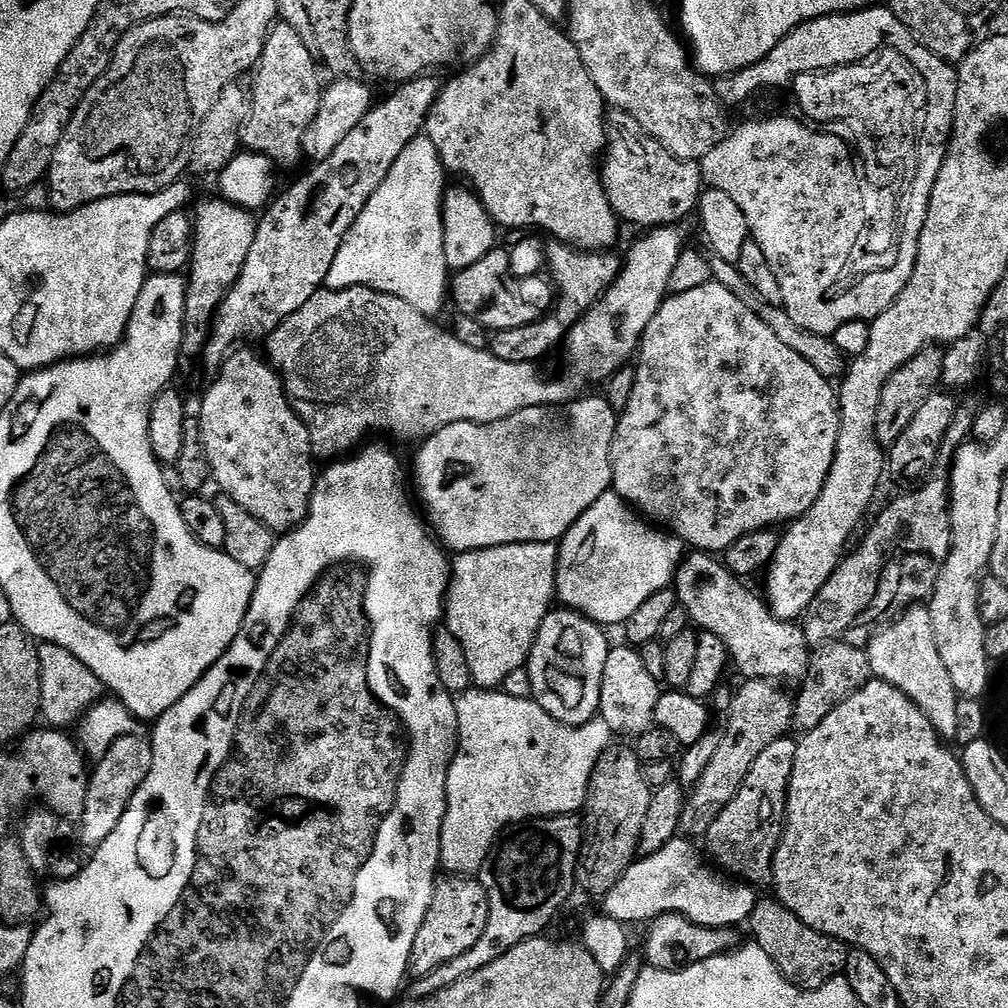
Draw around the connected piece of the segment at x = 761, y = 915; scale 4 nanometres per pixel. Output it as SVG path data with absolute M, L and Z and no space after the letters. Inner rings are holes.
M761 899L756 905L754 921L756 920L756 932L760 935L759 943L775 953L789 969L792 967L801 976L799 977L801 981L823 982L837 979L843 973L840 971L848 964L849 945L839 936L831 936L808 924L783 900L771 899Z

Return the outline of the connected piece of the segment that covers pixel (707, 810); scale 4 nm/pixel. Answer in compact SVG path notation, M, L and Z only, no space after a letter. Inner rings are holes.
M748 678L745 681L732 700L732 713L728 716L728 726L723 729L722 744L687 797L680 826L689 837L703 837L707 833L718 814L734 802L742 782L746 782L746 774L750 774L750 766L758 762L762 750L766 750L770 742L785 739L789 735L788 728L793 727L796 702L793 693L784 689L787 687L769 678Z

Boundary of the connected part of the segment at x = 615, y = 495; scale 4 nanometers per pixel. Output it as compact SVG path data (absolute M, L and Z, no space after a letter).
M619 491L602 494L562 538L557 569L559 599L561 596L568 603L565 605L589 614L601 625L623 625L650 594L669 587L681 571L685 545L681 537L647 522L652 523Z

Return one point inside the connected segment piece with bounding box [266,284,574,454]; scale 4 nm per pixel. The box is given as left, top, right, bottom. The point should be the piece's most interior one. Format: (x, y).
(375, 360)

